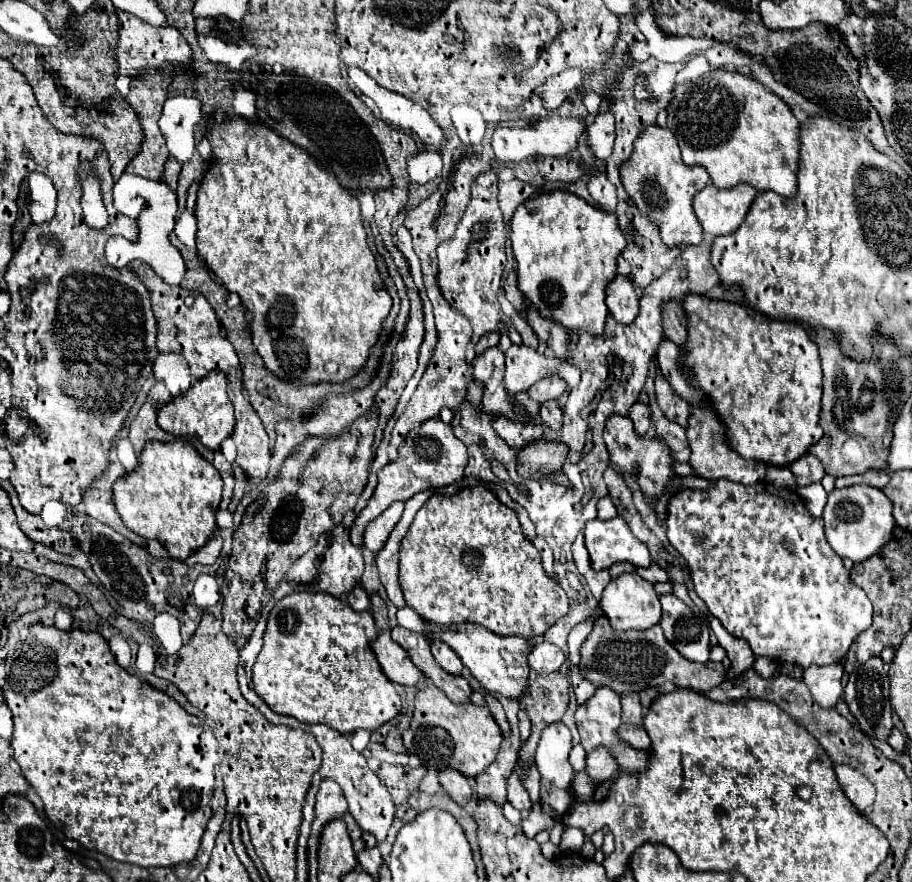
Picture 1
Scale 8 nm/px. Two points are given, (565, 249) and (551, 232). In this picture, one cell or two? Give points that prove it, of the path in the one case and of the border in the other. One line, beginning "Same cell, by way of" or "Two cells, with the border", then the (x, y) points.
Same cell, by way of (563, 241)

